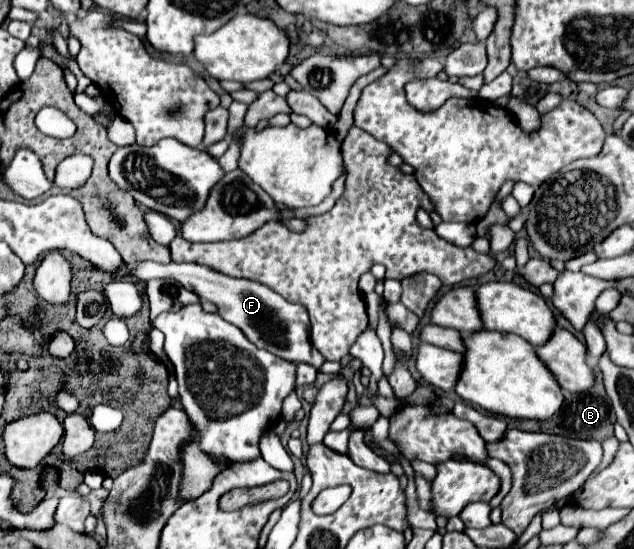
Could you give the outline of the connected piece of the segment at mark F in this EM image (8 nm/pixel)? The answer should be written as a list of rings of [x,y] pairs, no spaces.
[[[140,261],[136,267],[128,267],[128,263],[120,263],[116,271],[112,271],[114,277],[130,277],[136,281],[152,281],[152,279],[176,279],[186,287],[188,291],[194,291],[202,299],[212,301],[218,307],[218,313],[228,323],[242,329],[242,333],[260,349],[266,349],[274,355],[280,355],[286,361],[292,363],[310,363],[312,367],[320,367],[324,363],[324,357],[312,347],[310,343],[310,321],[308,313],[302,305],[286,301],[282,295],[274,293],[262,283],[252,283],[246,279],[232,279],[226,277],[214,269],[208,269],[204,265],[196,263],[152,263],[152,261]]]

